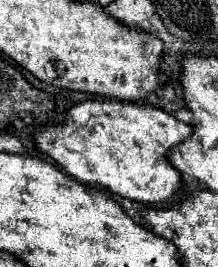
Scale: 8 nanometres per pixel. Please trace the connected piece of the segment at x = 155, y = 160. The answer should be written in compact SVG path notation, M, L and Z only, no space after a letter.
M84 101L68 109L64 125L34 133L36 147L50 155L68 175L86 185L100 185L112 193L156 205L176 197L184 183L170 165L170 149L192 135L192 127L164 109L124 101Z

